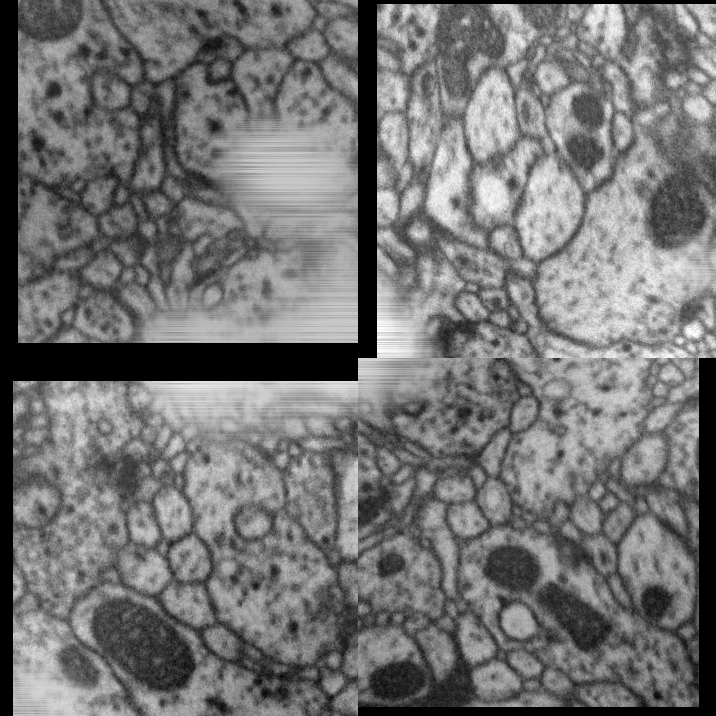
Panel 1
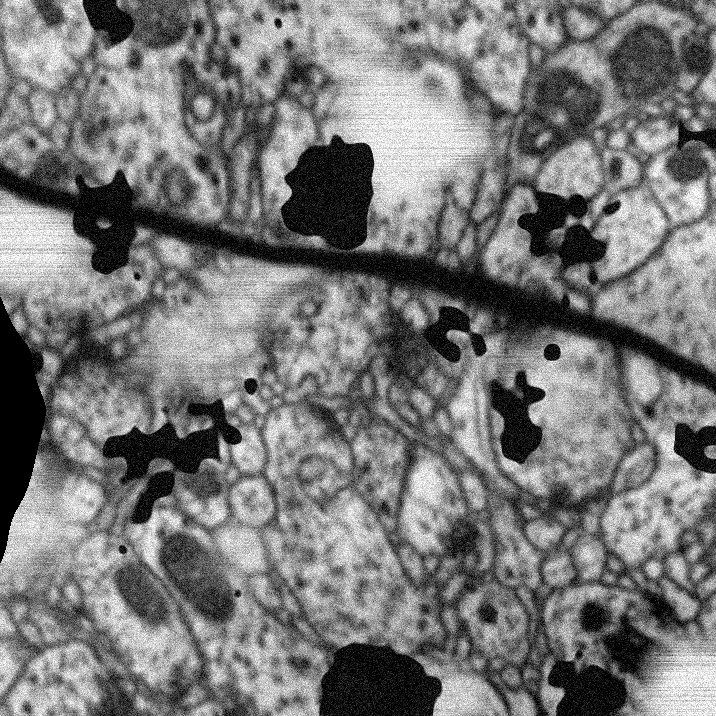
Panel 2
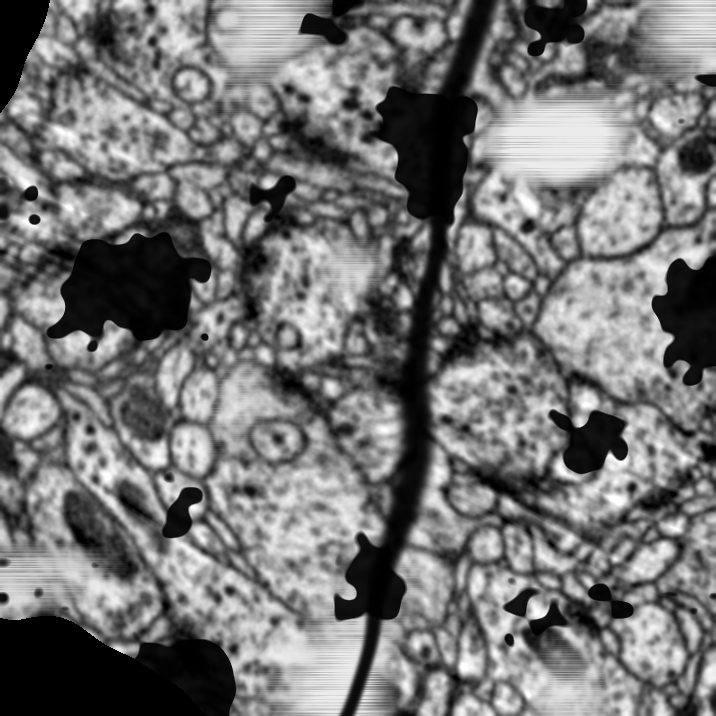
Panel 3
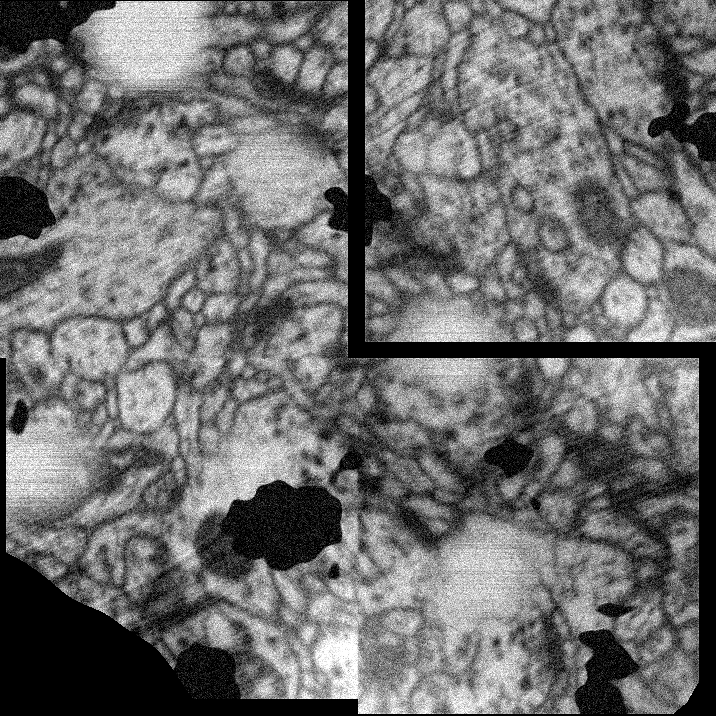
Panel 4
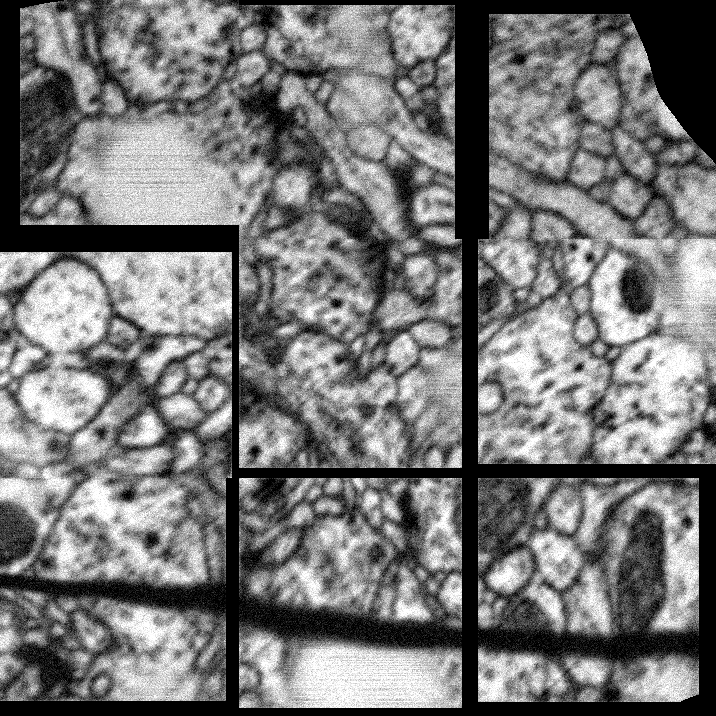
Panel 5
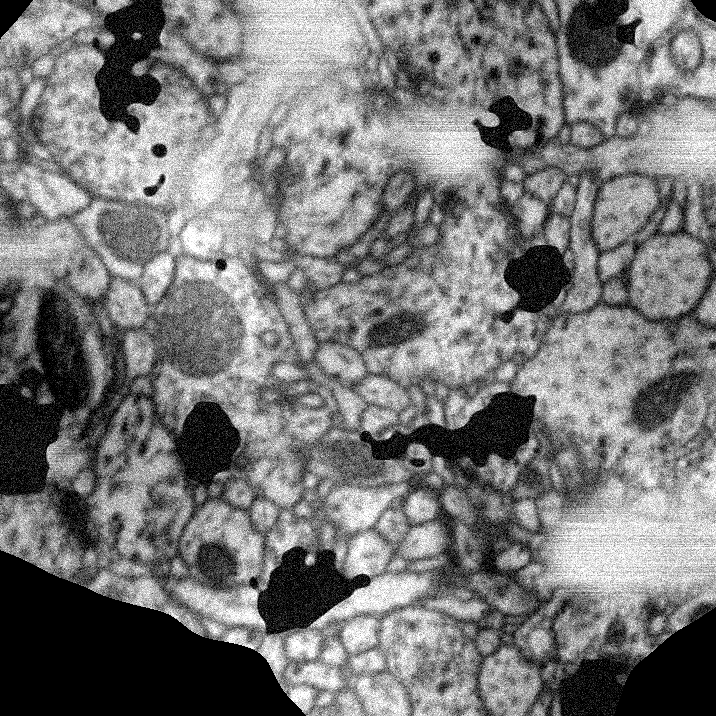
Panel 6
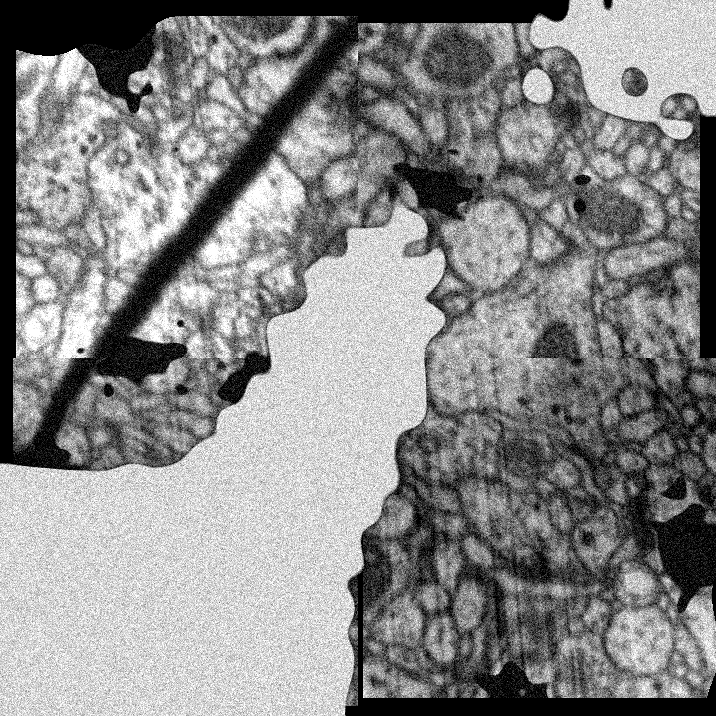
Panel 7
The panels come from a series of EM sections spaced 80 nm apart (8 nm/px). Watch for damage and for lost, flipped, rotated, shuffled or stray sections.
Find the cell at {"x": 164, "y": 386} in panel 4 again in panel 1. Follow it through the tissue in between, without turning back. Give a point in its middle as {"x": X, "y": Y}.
{"x": 492, "y": 120}

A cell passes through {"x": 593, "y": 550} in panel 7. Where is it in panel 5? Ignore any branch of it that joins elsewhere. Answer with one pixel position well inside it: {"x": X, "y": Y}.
{"x": 346, "y": 110}

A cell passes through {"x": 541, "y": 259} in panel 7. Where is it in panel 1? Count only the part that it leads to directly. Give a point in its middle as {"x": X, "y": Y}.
{"x": 580, "y": 125}

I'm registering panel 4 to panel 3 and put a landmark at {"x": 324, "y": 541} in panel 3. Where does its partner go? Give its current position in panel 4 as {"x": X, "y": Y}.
{"x": 536, "y": 123}

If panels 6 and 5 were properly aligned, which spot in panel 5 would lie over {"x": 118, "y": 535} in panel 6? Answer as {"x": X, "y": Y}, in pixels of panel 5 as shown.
{"x": 694, "y": 376}

